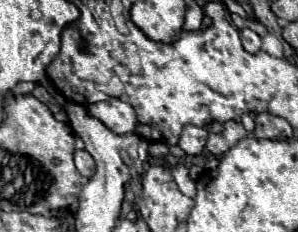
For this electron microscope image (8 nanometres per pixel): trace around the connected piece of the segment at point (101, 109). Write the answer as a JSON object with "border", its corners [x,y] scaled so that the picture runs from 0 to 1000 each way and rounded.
{"border":[[[406,427],[312,444],[312,453],[299,453],[299,487],[312,504],[326,504],[332,522],[346,522],[393,582],[446,573],[460,547],[460,496],[453,496],[446,461]]]}

